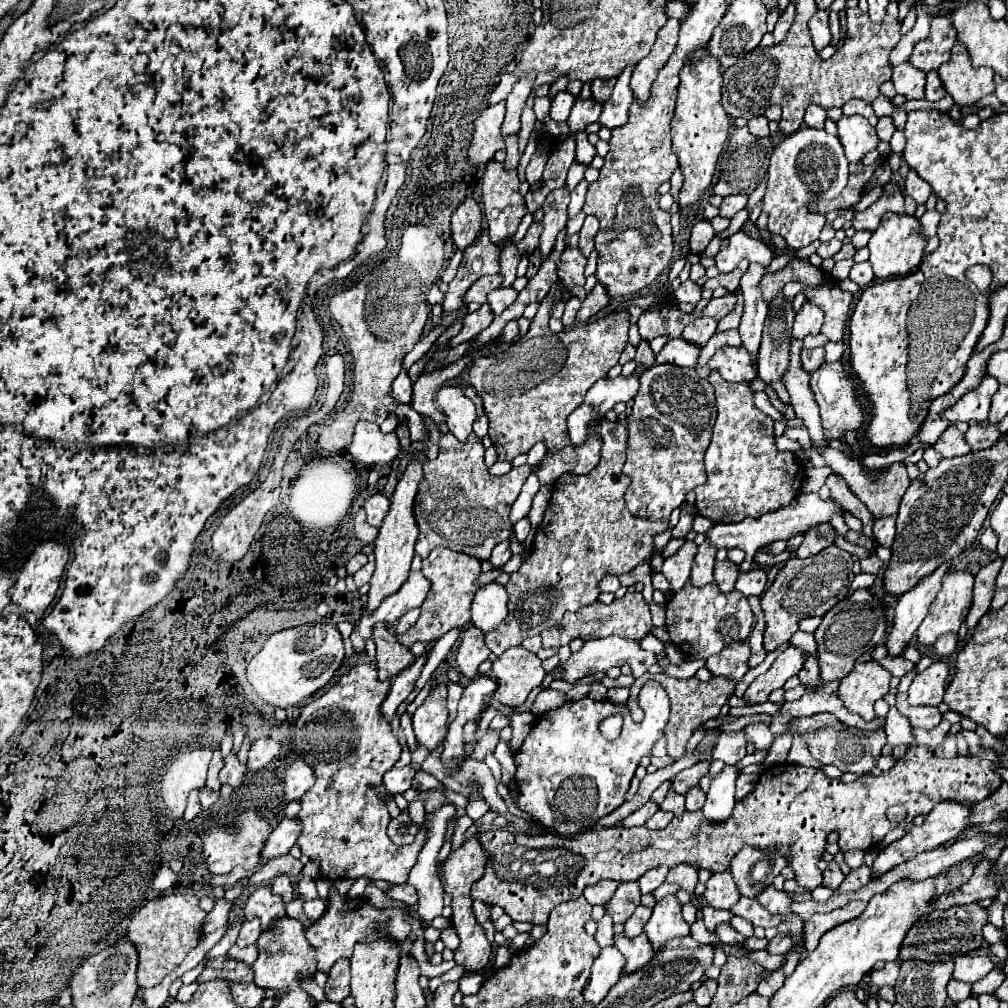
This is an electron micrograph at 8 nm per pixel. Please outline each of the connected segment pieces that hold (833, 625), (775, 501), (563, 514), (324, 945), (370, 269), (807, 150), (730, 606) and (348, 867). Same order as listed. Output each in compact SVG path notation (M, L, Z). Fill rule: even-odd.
M858 589L850 597L842 599L840 603L836 603L822 617L822 623L814 631L814 637L816 637L816 643L818 643L820 679L822 681L842 679L848 671L852 671L854 661L862 653L866 653L870 647L882 643L886 631L888 631L886 607L884 607L882 599L878 599L870 589Z
M712 371L708 381L716 391L718 419L704 457L708 479L704 485L694 489L698 513L714 523L734 523L744 517L760 517L788 507L798 495L802 467L792 453L782 453L776 449L772 419L754 407L754 392L750 384L748 381L724 381L718 371Z
M598 421L596 427L602 439L600 463L586 475L564 473L554 483L550 505L540 523L530 557L510 575L508 617L504 625L484 635L486 647L494 655L502 655L508 647L520 645L532 635L560 623L566 611L578 611L598 599L598 581L612 573L630 573L640 563L648 561L654 549L654 535L666 531L668 519L648 519L632 515L624 501L630 477L622 471L628 451L628 431L622 423Z
M332 887L330 895L328 895L328 909L326 909L326 913L316 923L312 923L306 929L306 939L312 943L312 947L316 947L316 953L318 953L316 955L318 971L326 971L328 973L338 959L352 957L354 943L358 943L362 939L366 939L366 941L378 939L378 933L374 929L376 921L378 923L386 923L388 921L388 927L382 931L382 935L394 937L398 943L402 943L408 937L408 933L410 933L410 925L404 921L404 915L402 915L400 909L376 909L370 903L366 903L364 899L342 897Z
M410 225L400 239L392 239L382 253L366 259L356 267L356 271L352 271L356 283L354 287L344 289L330 299L332 319L342 327L354 359L354 385L346 409L320 433L320 445L336 445L336 451L346 449L352 443L354 425L360 419L382 423L390 411L394 411L400 421L404 417L408 419L412 441L428 435L422 423L422 415L412 411L410 405L400 405L392 401L388 391L392 381L400 373L400 363L404 355L412 351L412 347L422 337L424 325L430 315L430 303L426 299L426 293L438 281L442 265L444 249L438 233L426 225Z
M802 127L778 143L770 157L768 185L762 197L762 211L768 215L768 231L786 239L792 249L800 249L818 239L826 215L814 213L810 203L830 201L842 193L848 181L848 161L836 135L828 135L824 129Z
M688 581L680 591L676 591L676 595L670 597L666 609L666 629L672 643L694 659L708 659L730 643L744 643L752 631L752 625L754 615L748 607L748 599L740 595L740 591L722 595L716 583L694 587L692 581Z
M358 665L344 673L338 683L334 683L322 697L312 699L304 705L300 717L294 725L294 743L300 757L314 769L316 783L300 799L302 809L298 813L302 821L302 835L298 837L298 847L302 855L312 861L320 861L322 879L384 879L392 883L404 883L408 871L416 863L416 855L424 845L424 829L421 829L410 845L396 846L386 835L388 809L380 797L382 775L400 759L402 747L392 735L390 723L380 715L380 703L388 693L390 681L378 681L376 669L372 665Z

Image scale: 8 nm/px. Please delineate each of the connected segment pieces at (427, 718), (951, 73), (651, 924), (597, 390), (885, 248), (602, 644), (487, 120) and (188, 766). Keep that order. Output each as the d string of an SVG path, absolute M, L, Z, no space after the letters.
M436 685L424 703L412 715L414 733L420 745L434 751L446 737L448 709L446 709L446 685Z
M960 43L952 47L952 59L938 69L944 89L960 107L970 107L984 95L994 93L994 71L990 67L976 69L968 49Z
M668 895L656 903L650 921L644 925L644 933L648 935L654 951L660 951L672 939L686 937L690 933L690 925L682 919L682 905L674 895Z
M632 371L630 377L618 375L616 379L596 381L584 397L584 403L578 405L568 417L568 439L574 447L580 447L588 437L588 431L594 421L602 419L616 403L628 403L634 399L640 387L640 373Z
M884 213L880 227L874 231L874 235L868 241L870 249L870 263L874 267L874 275L880 279L908 275L910 271L916 271L920 265L928 239L922 235L922 225L916 217L910 215L896 215L896 213Z
M604 637L586 641L584 647L578 653L572 653L572 657L566 663L560 663L560 667L564 669L566 681L576 681L598 671L608 671L610 667L622 667L624 663L630 665L634 677L640 677L650 669L650 665L658 663L658 659L654 653L644 651L640 641Z
M504 101L486 107L476 119L472 145L468 149L468 159L482 163L490 161L498 149L505 148L504 139L500 135L500 125L504 121Z
M198 747L182 753L170 763L162 777L162 801L172 817L182 817L186 809L186 797L192 789L206 783L206 771L212 759L210 747Z

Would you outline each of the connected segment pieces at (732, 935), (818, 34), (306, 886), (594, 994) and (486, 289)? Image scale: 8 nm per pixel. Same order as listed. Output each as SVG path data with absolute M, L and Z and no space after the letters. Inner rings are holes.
M720 923L718 927L716 927L716 935L720 937L720 941L722 943L726 943L726 945L742 945L744 943L744 935L742 933L738 933L730 923Z
M816 11L816 15L810 19L808 27L810 27L812 43L814 43L816 51L822 51L824 47L830 45L832 35L830 35L830 27L828 27L828 11Z
M308 876L301 877L298 883L298 891L304 901L310 901L318 897L318 892L315 884L316 882L312 878Z
M604 947L592 965L592 975L584 987L584 1001L598 1005L620 979L620 969L624 967L624 955L616 947Z
M496 273L496 275L488 275L488 277L480 277L468 291L466 291L466 297L464 297L464 303L484 303L486 301L486 295L492 291L492 289L496 289L496 287L500 287L502 285L502 275L500 273Z

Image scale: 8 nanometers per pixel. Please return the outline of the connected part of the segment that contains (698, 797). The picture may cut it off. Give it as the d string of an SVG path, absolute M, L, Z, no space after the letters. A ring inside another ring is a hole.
M694 787L692 791L688 791L686 795L686 811L700 811L700 807L704 805L704 793L700 787Z

